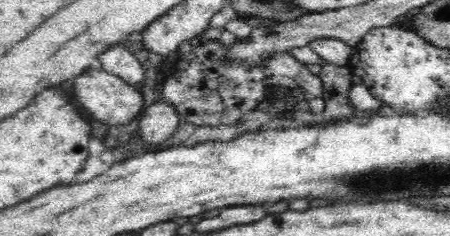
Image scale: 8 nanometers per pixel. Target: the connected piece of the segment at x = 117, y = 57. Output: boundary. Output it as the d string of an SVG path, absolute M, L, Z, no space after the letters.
M116 43L108 48L99 55L96 64L99 68L119 76L124 82L141 90L144 70L132 52L124 47L124 44Z

